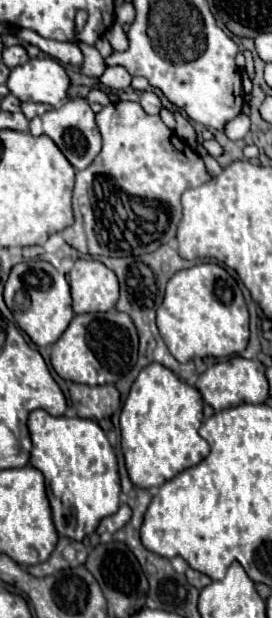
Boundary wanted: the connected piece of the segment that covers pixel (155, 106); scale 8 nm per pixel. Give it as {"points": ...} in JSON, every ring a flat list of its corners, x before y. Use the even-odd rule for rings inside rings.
{"points":[[142,92,142,98,140,98,140,106,144,108,144,112,148,114,158,114,162,104,160,104,160,98,154,94,154,92]]}

